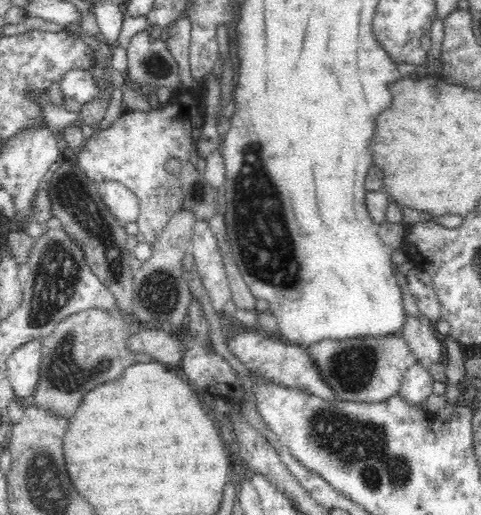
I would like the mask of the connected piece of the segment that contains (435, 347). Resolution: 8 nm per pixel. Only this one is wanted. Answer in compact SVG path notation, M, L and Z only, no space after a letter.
M408 317L405 328L401 331L402 338L408 343L415 361L437 363L443 360L445 344L435 336L435 328L421 318Z

